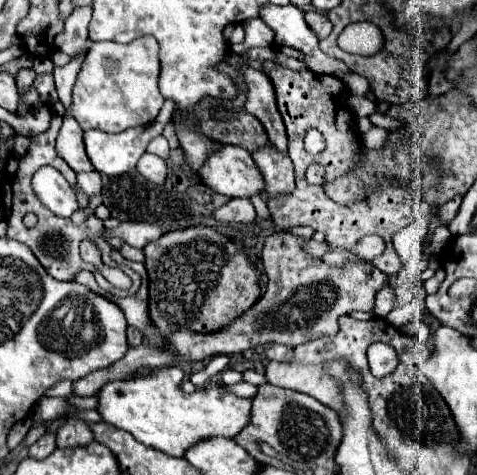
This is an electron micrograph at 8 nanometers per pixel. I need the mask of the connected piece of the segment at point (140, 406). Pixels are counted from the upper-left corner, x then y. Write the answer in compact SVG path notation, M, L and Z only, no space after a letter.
M179 366L159 368L149 376L133 380L115 380L105 384L97 394L97 410L107 424L127 430L141 444L175 458L181 458L191 446L195 446L195 442L207 438L223 436L233 440L235 434L247 426L251 416L251 398L235 396L217 384L199 388L193 394L185 394L177 384L181 384Z

